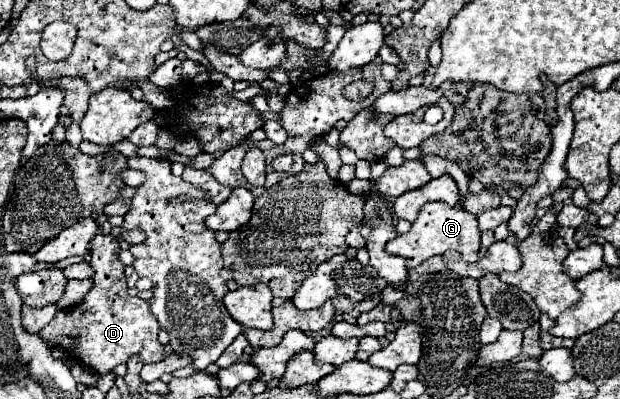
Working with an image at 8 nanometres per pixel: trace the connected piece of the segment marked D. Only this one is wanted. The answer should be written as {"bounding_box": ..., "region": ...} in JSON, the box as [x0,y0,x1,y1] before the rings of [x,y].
{"bounding_box":[38,235,164,373],"region":[[[96,235],[90,243],[90,265],[94,267],[94,285],[74,309],[62,309],[38,333],[50,347],[62,347],[72,353],[76,363],[84,363],[96,373],[110,373],[116,365],[126,363],[130,357],[140,357],[144,363],[156,363],[164,357],[158,343],[158,321],[150,313],[150,305],[140,297],[126,293],[124,265],[118,261],[120,245],[112,235]]]}

